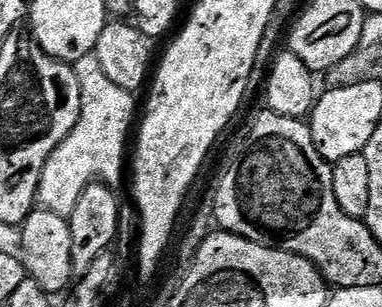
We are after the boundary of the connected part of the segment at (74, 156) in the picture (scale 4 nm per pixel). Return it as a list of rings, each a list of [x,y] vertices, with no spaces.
[[[95,55],[74,61],[73,67],[81,82],[81,114],[77,118],[77,126],[73,126],[61,146],[49,154],[37,197],[38,203],[46,211],[68,218],[73,214],[73,206],[77,206],[77,198],[81,198],[90,184],[102,182],[108,186],[118,185],[118,180],[123,176],[123,159],[129,156],[127,135],[130,132],[132,135],[137,120],[135,104],[131,101],[134,100],[132,93],[121,90],[117,82],[105,75]]]

